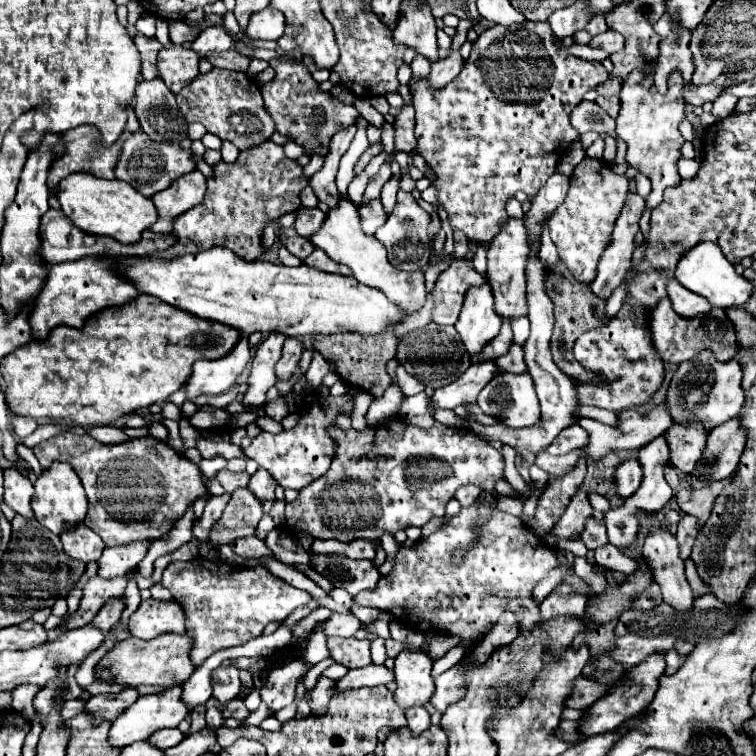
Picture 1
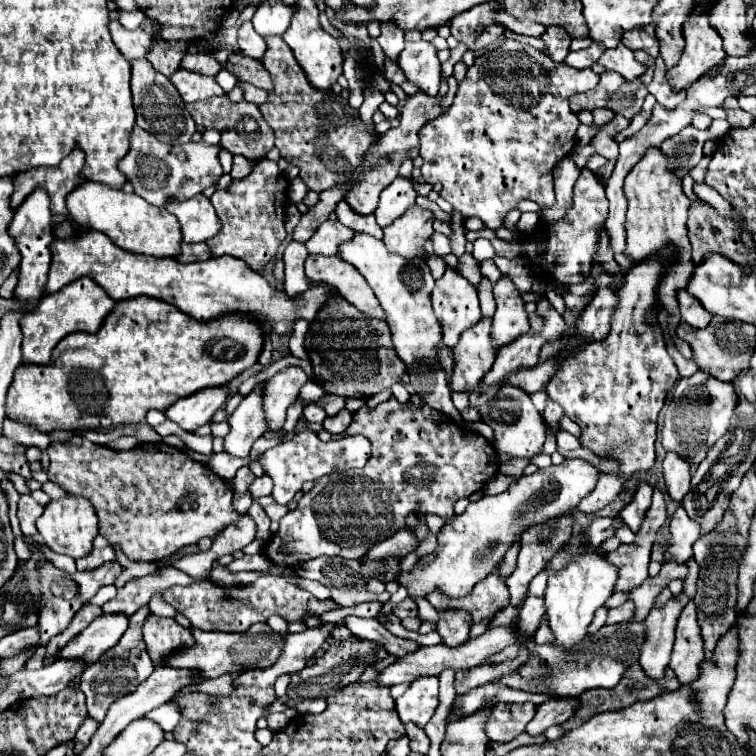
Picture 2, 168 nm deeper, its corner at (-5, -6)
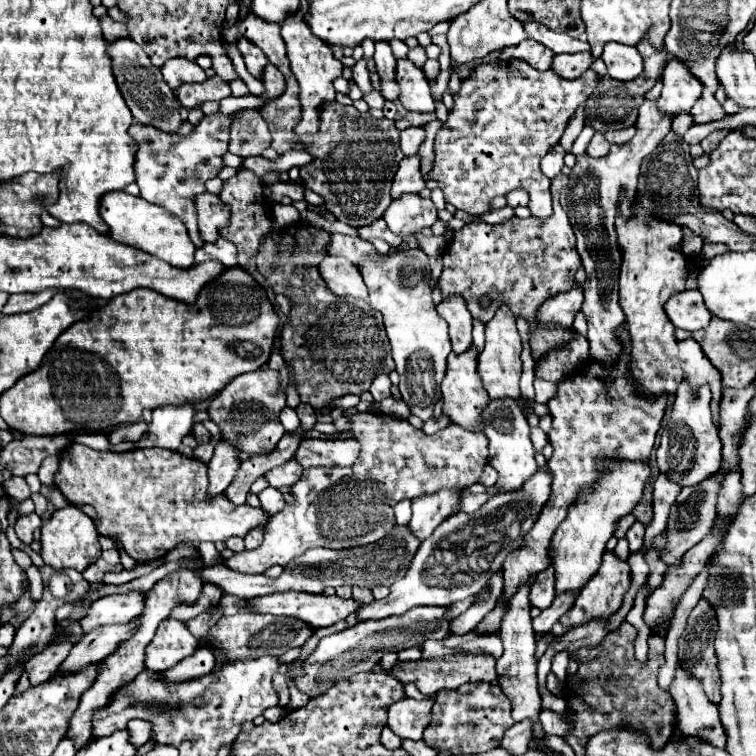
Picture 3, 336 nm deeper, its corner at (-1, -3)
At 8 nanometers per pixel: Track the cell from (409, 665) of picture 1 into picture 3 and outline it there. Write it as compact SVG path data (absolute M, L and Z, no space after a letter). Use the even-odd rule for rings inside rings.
M405 697L389 707L389 729L401 739L421 741L423 731L431 725L433 699L411 699Z

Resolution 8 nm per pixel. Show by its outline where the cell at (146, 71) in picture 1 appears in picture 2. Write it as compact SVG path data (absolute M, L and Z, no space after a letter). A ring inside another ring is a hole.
M111 22L109 30L111 30L111 36L113 36L113 42L119 46L121 54L127 60L147 58L149 48L153 44L153 36L149 36L143 30L127 30L119 22Z

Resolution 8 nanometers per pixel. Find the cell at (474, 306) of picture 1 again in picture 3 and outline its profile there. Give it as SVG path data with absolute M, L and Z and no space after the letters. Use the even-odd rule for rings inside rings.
M471 347L469 351L455 355L449 355L449 367L447 367L447 375L441 383L441 393L443 393L443 415L449 417L451 423L467 429L467 431L483 431L485 423L483 423L483 409L489 403L489 399L485 399L485 389L481 387L481 379L477 375L477 351L475 347Z

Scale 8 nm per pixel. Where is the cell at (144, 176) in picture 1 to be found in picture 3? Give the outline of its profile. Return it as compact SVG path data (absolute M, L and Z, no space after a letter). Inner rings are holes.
M223 113L205 115L189 135L169 135L165 131L157 131L157 127L141 123L133 123L129 127L129 135L139 143L135 171L141 197L177 215L187 225L189 237L195 243L195 247L205 245L197 229L195 197L199 193L205 193L205 181L215 177L223 169L223 155L227 153L229 129L233 119L235 119L233 115Z

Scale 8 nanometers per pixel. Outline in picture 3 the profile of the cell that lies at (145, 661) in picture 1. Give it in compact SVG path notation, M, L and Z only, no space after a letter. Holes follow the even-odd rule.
M237 613L223 615L219 623L209 631L209 635L217 641L211 649L227 651L227 659L233 661L237 657L261 657L261 655L281 655L291 647L303 647L303 643L313 635L313 627L291 617L273 617L259 613Z

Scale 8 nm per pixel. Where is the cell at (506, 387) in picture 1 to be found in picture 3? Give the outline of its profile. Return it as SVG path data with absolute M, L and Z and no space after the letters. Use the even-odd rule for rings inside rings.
M511 405L511 421L509 423L491 423L491 429L487 425L485 435L489 439L489 463L493 465L493 469L499 473L497 481L495 481L495 493L511 493L511 491L519 491L523 487L525 481L529 481L535 473L537 473L537 463L533 459L533 445L529 439L529 423L525 419L523 409L517 405Z

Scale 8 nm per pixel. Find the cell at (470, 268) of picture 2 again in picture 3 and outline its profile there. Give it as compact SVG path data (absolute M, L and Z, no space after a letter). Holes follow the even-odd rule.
M561 175L555 177L551 181L551 195L553 195L553 215L549 219L519 219L513 217L509 221L503 221L499 225L487 225L487 223L467 223L463 229L455 231L451 241L447 243L447 247L443 249L443 273L439 277L439 289L443 299L451 297L451 295L461 295L467 301L467 307L473 315L473 319L479 319L483 323L489 323L495 315L495 311L501 305L509 305L509 309L513 311L515 317L525 317L529 323L529 345L531 345L531 357L537 363L539 359L543 359L549 351L559 349L563 345L567 345L569 341L575 339L577 331L573 329L565 329L565 327L555 327L551 329L551 325L547 329L539 329L539 325L535 323L537 319L537 309L541 307L541 303L551 297L557 295L561 291L567 291L573 283L575 283L575 273L581 267L581 257L575 249L575 233L573 227L569 223L569 219L559 205L559 191L561 191ZM487 295L491 299L489 309L481 309L479 307L479 297Z

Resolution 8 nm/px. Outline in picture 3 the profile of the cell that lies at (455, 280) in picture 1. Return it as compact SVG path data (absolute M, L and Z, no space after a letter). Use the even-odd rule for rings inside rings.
M453 295L453 299L443 299L437 307L437 313L447 321L449 335L453 343L453 353L463 353L471 347L471 331L473 331L473 319L469 315L469 309L465 307L465 301L459 295Z

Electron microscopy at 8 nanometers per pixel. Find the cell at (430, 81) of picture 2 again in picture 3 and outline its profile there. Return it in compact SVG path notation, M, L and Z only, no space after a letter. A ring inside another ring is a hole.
M409 59L397 61L397 75L399 83L399 101L407 111L429 113L435 111L435 103L429 93L429 81L425 79L423 71L415 67Z

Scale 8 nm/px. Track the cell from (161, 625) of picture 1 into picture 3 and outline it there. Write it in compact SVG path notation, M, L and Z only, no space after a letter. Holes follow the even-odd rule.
M177 619L161 621L153 641L145 649L145 667L167 671L197 649L199 641L189 633L185 623Z

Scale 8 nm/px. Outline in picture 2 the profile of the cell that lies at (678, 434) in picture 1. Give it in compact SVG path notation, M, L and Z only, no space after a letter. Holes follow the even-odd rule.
M667 452L663 460L665 488L675 502L681 502L683 494L691 488L691 462L677 456L677 452Z

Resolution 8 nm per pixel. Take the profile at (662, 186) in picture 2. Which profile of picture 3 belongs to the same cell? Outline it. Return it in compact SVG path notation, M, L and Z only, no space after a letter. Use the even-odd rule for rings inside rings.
M635 207L633 211L635 215L631 215L629 221L617 217L615 223L619 233L619 245L623 251L619 275L619 303L629 325L629 371L653 395L675 395L681 381L687 381L691 391L697 391L701 385L709 383L713 421L719 427L719 403L723 395L721 373L705 357L695 339L675 339L675 327L673 323L669 323L663 311L667 299L685 289L685 255L671 249L681 241L681 229L677 225L653 219L641 207Z

